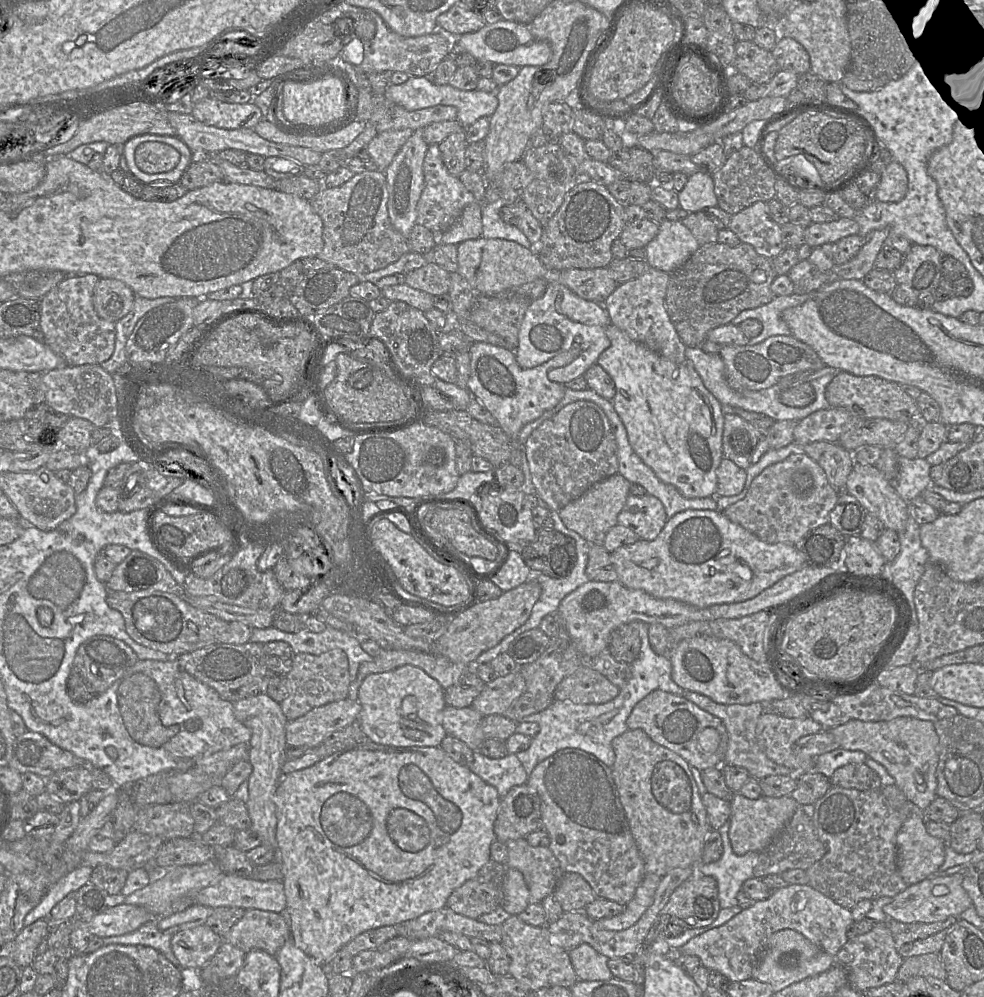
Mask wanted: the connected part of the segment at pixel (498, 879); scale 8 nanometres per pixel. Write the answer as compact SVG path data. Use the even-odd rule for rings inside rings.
M490 859L476 874L449 896L446 907L472 919L478 919L502 905L506 864Z

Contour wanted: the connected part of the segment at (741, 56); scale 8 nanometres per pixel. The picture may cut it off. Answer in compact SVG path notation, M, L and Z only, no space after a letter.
M736 41L734 70L751 82L767 84L780 70L771 51L759 47L754 41Z

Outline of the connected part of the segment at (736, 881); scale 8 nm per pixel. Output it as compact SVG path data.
M730 818L717 830L721 835L723 854L713 863L704 864L698 861L695 867L697 873L713 877L718 883L720 908L737 906L737 894L743 883L753 877L753 868L758 860L757 852L736 855L729 840Z

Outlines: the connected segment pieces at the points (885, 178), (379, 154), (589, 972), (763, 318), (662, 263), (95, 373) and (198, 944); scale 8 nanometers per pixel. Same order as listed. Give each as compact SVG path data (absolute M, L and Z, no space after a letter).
M892 160L880 175L876 188L876 200L885 203L901 201L908 191L908 175L905 168Z
M412 129L387 130L377 134L366 149L378 170L385 171L393 158L413 134Z
M587 943L570 950L569 956L580 981L601 981L614 977L608 967L609 958L597 952Z
M791 294L788 296L775 296L772 301L754 309L746 309L736 316L731 323L739 326L747 319L757 319L762 323L761 333L751 338L748 345L756 345L767 338L776 335L791 335L791 330L782 319L784 310L802 305L811 294Z
M664 219L657 235L645 246L648 266L672 273L681 267L700 244L682 223Z
M99 364L79 366L64 365L44 372L42 381L46 387L45 403L57 412L70 417L83 418L96 428L112 425L115 410L119 408L112 375Z
M204 924L172 935L171 948L182 968L200 970L215 956L223 941Z

